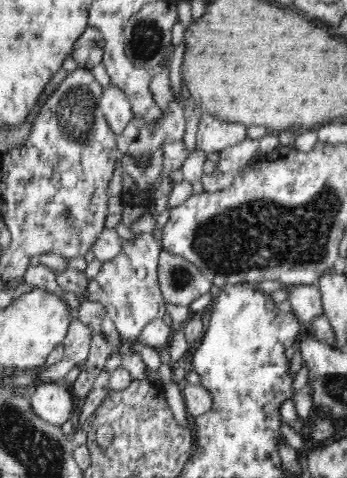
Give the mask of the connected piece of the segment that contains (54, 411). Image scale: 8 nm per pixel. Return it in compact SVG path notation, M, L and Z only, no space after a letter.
M64 382L39 386L30 395L29 404L40 420L60 427L71 419L72 411L77 406L71 389Z

